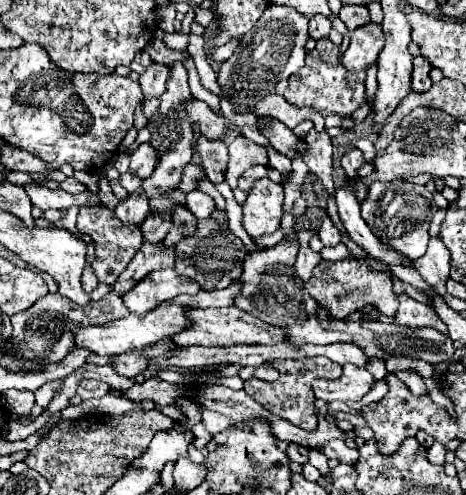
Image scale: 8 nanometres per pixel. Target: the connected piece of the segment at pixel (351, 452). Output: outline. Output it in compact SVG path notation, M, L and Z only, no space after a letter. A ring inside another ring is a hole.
M329 441L321 447L321 451L329 459L339 459L341 463L347 463L347 465L355 465L359 461L359 449L349 449L343 441Z

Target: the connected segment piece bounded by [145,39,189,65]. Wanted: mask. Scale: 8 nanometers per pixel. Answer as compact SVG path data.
M153 39L145 51L151 55L151 59L155 59L157 63L173 63L173 61L183 61L185 57L189 57L189 53L179 53L179 51L171 51L169 47L165 47L165 43L161 39Z

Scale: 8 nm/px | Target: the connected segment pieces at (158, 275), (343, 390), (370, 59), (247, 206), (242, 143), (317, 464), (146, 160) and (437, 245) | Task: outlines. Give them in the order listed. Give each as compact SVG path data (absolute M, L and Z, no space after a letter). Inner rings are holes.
M161 269L161 271L149 273L131 291L127 291L123 301L131 313L137 313L143 317L151 309L159 307L163 301L175 299L181 293L197 295L199 289L201 287L195 285L193 281L183 281L173 269Z
M347 363L343 365L343 375L339 379L319 379L313 389L315 397L323 401L361 401L363 395L373 389L375 381L377 379L367 369Z
M369 23L349 33L351 45L341 57L341 65L349 71L367 71L377 63L377 57L385 45L385 35L381 25Z
M259 179L247 193L243 207L243 227L251 237L275 233L283 215L283 187L271 179Z
M243 135L235 137L235 141L229 143L229 167L225 171L225 181L231 185L231 189L237 187L239 175L257 163L269 165L267 147L253 143L251 139L247 139Z
M311 449L311 453L309 453L309 463L311 463L315 469L319 469L323 477L329 473L329 467L327 467L327 457L325 457L321 451Z
M141 143L133 153L131 153L131 165L129 171L139 175L139 177L149 177L155 167L159 165L159 153L149 145L149 143Z
M431 237L427 253L415 261L419 275L433 285L441 295L445 295L445 281L449 277L449 249L439 237Z

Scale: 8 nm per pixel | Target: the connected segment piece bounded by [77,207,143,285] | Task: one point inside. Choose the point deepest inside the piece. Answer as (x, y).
(115, 242)

